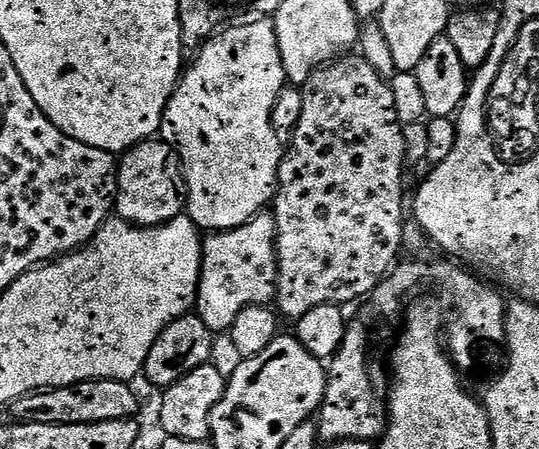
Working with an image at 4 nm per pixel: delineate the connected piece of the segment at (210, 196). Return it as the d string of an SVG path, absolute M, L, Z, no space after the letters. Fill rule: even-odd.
M244 20L241 22L244 22L241 26L232 24L227 28L221 29L200 47L198 53L195 55L195 58L197 57L196 63L192 67L189 65L183 71L180 81L176 83L176 91L172 93L172 98L168 102L168 109L166 111L166 126L167 129L172 129L170 138L176 147L176 151L180 154L180 162L184 166L184 178L188 182L186 213L192 219L192 223L202 232L233 230L242 224L246 224L251 218L255 218L257 214L267 211L273 205L278 179L280 177L282 144L274 132L272 113L274 112L274 104L278 100L278 96L284 91L286 79L284 76L282 56L278 48L276 23L272 20Z

